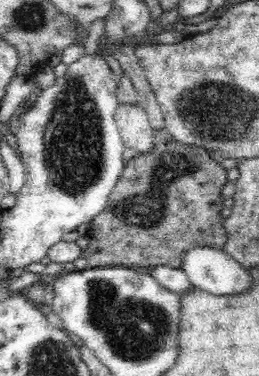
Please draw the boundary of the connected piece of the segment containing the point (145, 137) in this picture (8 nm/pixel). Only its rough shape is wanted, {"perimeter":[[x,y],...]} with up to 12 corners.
{"perimeter":[[119,104],[115,121],[125,147],[151,152],[155,134],[146,111]]}

